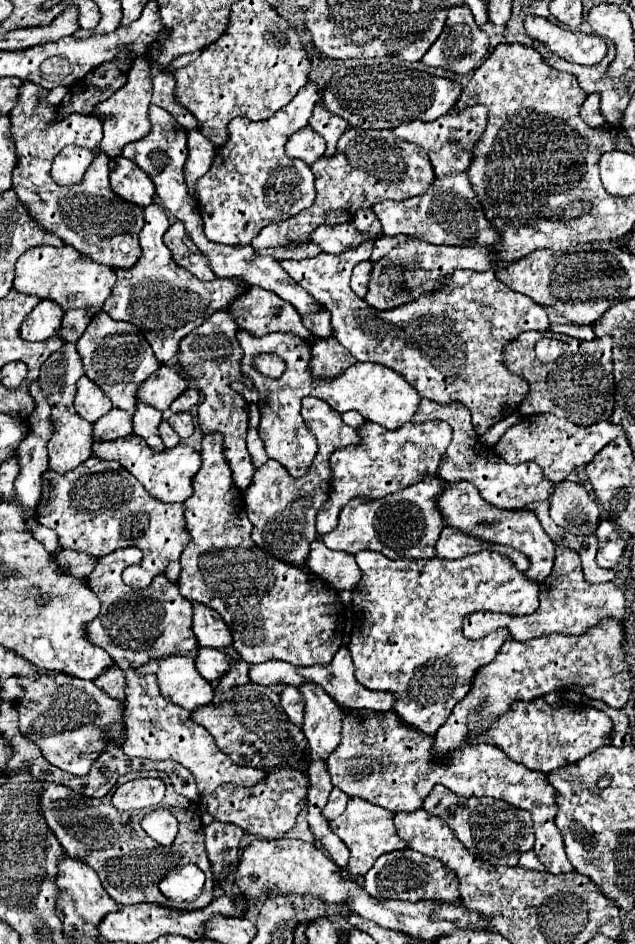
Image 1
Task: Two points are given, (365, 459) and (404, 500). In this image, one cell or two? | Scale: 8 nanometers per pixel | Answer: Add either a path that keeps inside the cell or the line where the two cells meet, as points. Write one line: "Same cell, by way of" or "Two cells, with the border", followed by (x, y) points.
Two cells, with the border (364, 498), (384, 498), (384, 496), (405, 490), (423, 480)

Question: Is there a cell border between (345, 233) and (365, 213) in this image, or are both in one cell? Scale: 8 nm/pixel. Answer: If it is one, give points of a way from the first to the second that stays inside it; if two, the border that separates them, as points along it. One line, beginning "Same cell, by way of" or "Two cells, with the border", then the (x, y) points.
Two cells, with the border (353, 221), (355, 227), (358, 229), (358, 232), (369, 233), (369, 235), (378, 235), (379, 233), (382, 233)

